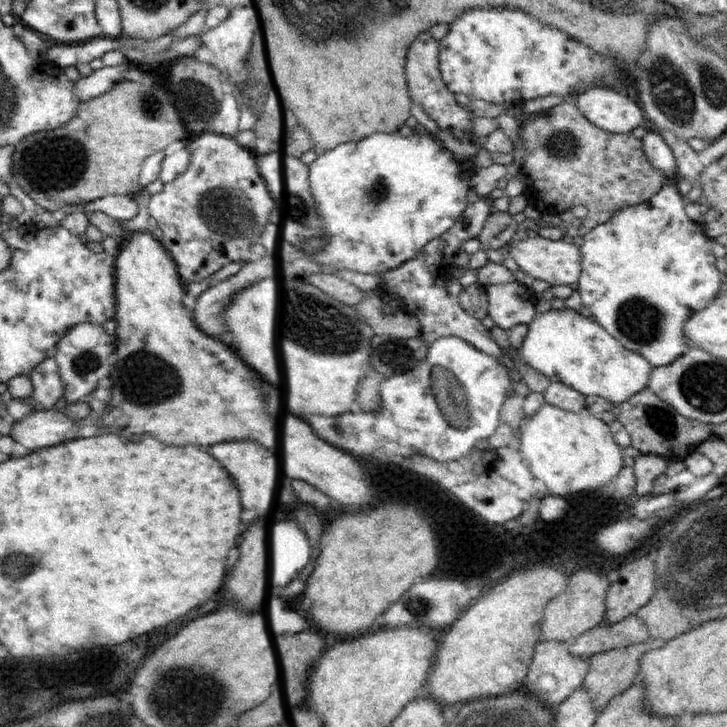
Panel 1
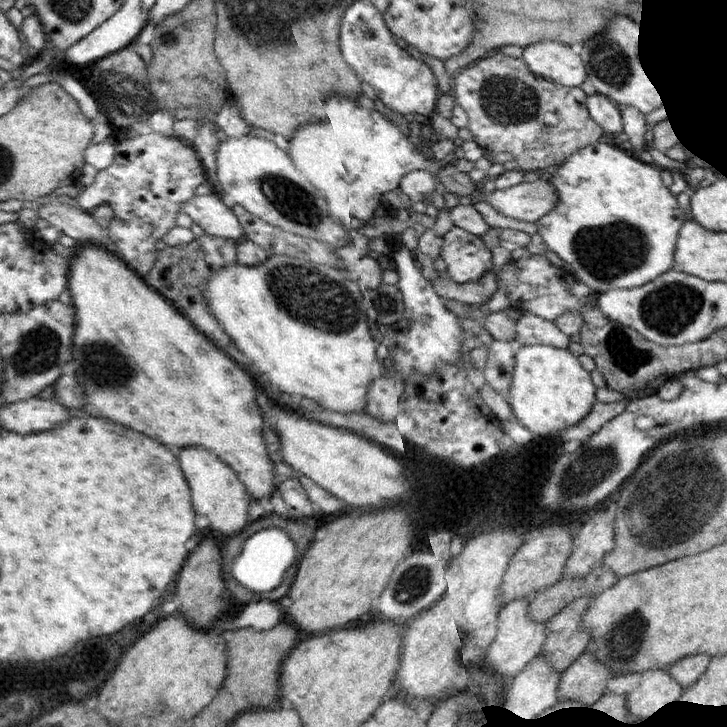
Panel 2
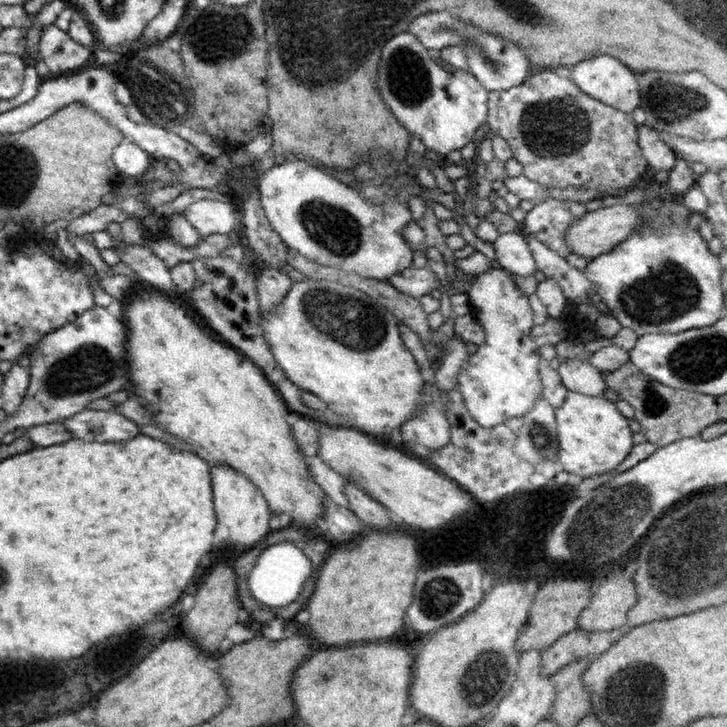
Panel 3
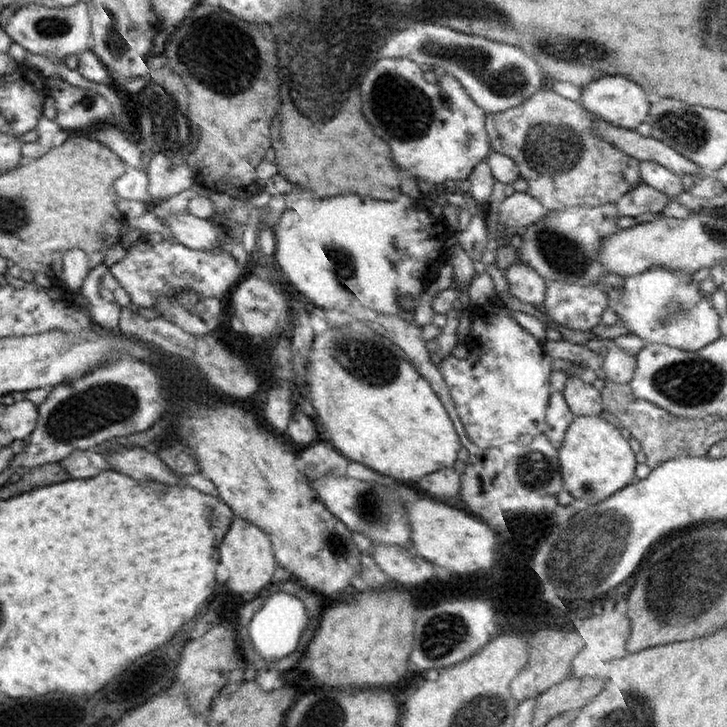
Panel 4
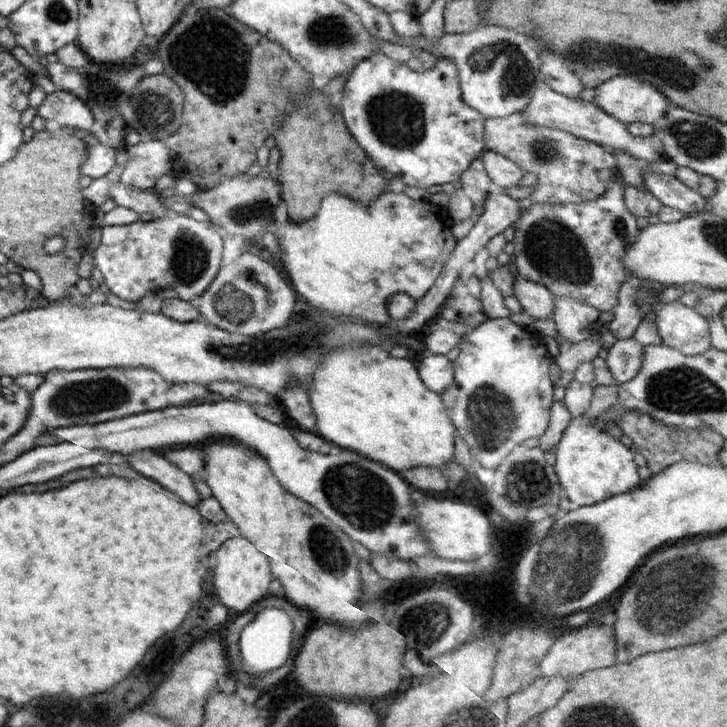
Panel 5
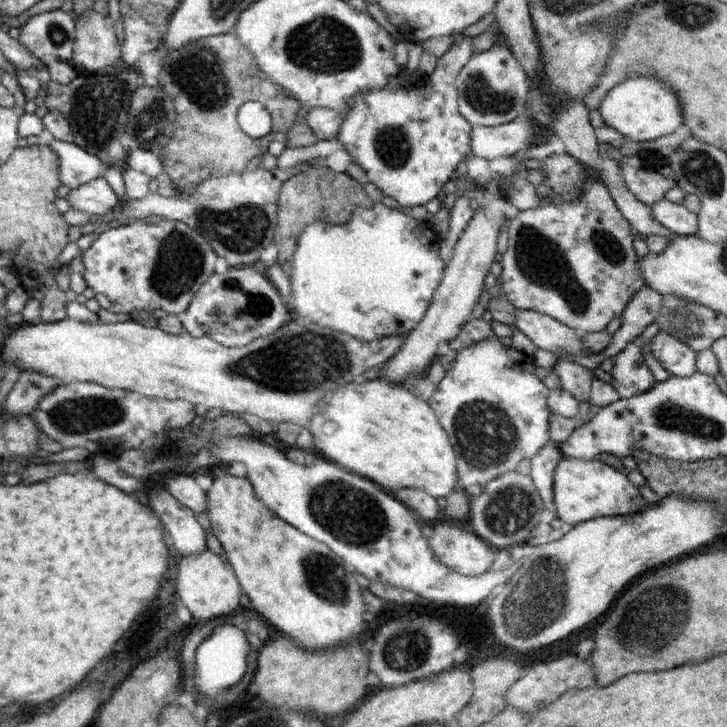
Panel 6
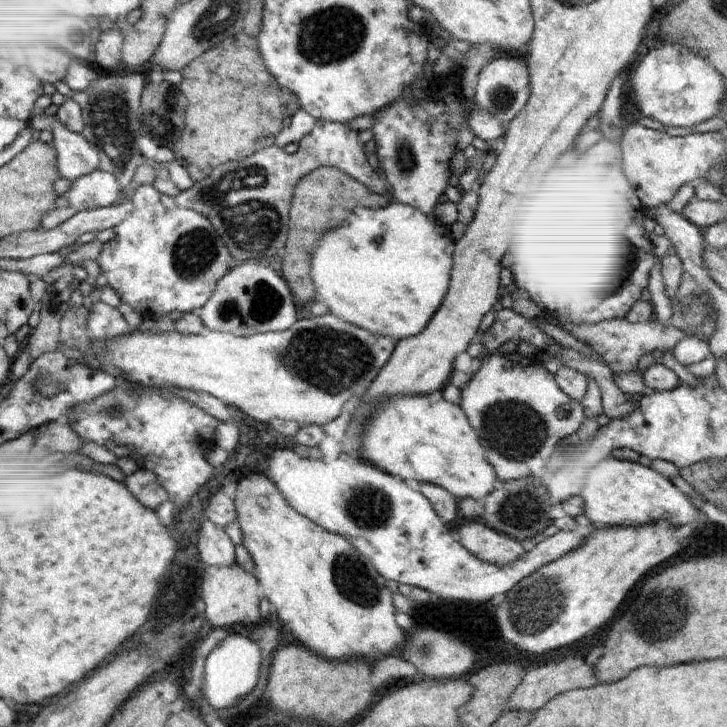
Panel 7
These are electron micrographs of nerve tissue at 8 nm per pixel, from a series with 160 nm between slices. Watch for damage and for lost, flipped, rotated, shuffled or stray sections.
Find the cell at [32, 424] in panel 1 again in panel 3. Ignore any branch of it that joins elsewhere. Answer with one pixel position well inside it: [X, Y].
[93, 426]

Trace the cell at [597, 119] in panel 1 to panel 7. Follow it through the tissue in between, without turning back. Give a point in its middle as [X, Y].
[673, 84]

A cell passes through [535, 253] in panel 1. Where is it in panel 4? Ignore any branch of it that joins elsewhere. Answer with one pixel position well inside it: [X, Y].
[699, 242]

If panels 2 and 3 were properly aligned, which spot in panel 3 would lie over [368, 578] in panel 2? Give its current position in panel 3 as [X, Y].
[399, 581]

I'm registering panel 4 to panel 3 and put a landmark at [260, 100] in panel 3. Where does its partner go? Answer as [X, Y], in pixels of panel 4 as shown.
[261, 119]

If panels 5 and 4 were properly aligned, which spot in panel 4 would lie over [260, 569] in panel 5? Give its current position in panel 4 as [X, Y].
[257, 569]

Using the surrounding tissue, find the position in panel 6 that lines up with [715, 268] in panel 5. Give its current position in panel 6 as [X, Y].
[707, 287]

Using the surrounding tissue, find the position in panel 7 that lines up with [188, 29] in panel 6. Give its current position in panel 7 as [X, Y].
[202, 23]

